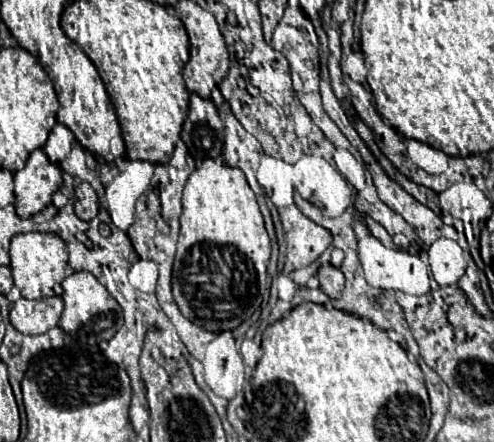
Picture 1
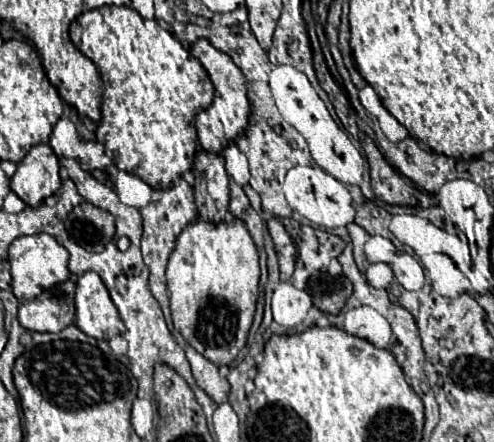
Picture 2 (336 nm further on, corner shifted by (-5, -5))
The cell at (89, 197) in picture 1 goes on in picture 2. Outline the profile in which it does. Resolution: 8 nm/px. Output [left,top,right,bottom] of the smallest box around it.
[65,202,115,252]

